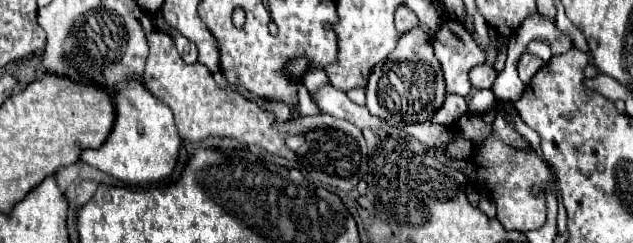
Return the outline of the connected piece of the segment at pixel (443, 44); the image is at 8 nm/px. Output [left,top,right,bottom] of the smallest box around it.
[435,17,485,97]

